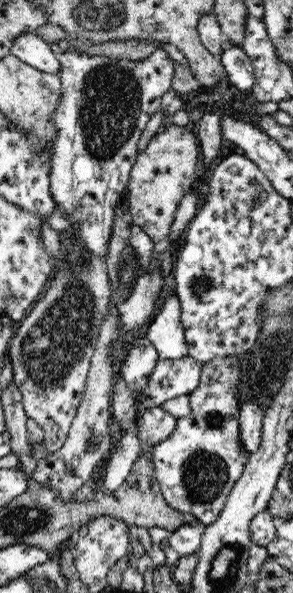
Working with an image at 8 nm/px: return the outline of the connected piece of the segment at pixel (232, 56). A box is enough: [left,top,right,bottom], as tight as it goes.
[220,43,255,93]

